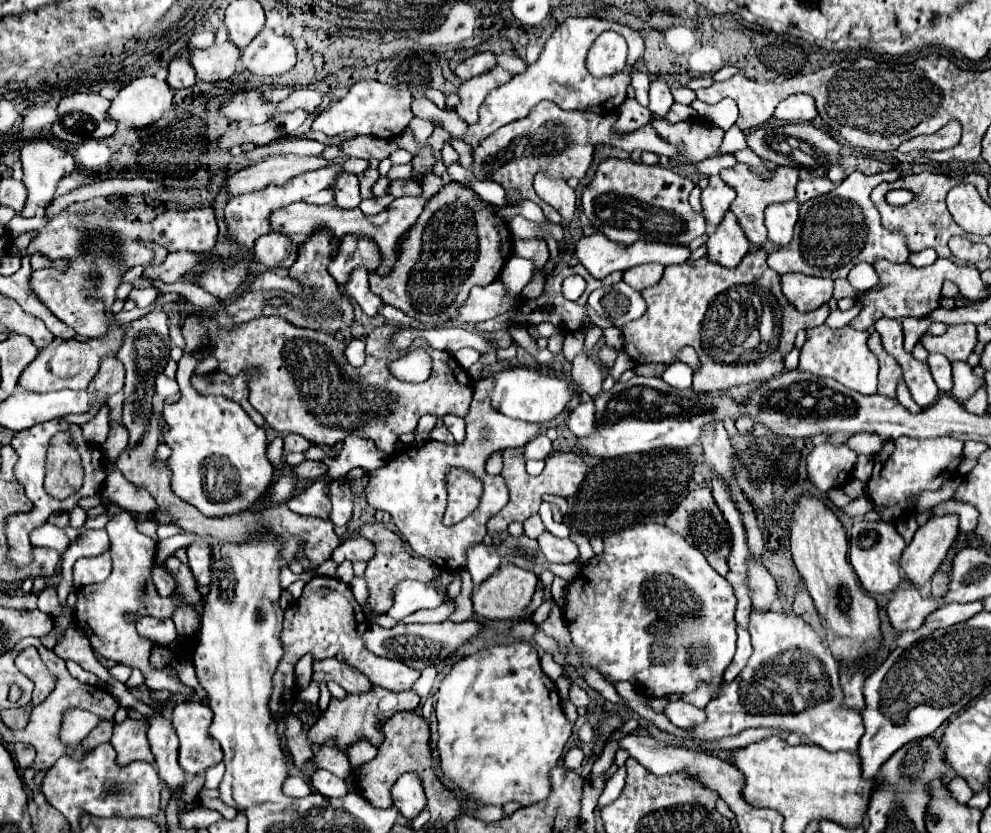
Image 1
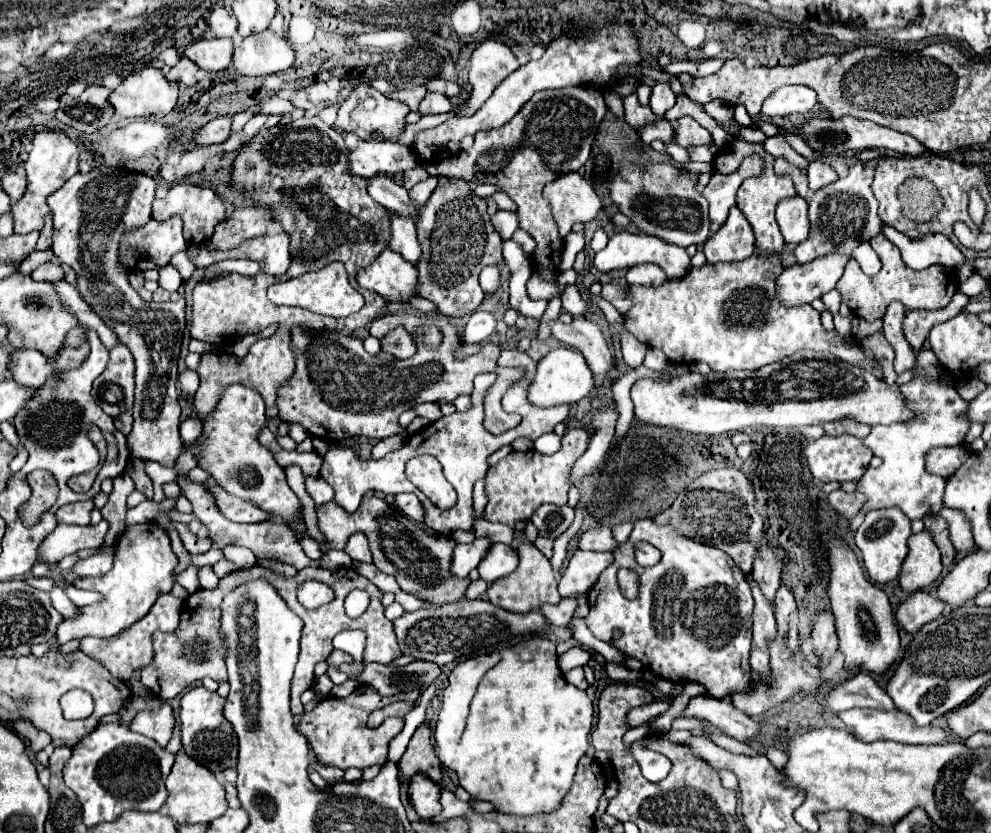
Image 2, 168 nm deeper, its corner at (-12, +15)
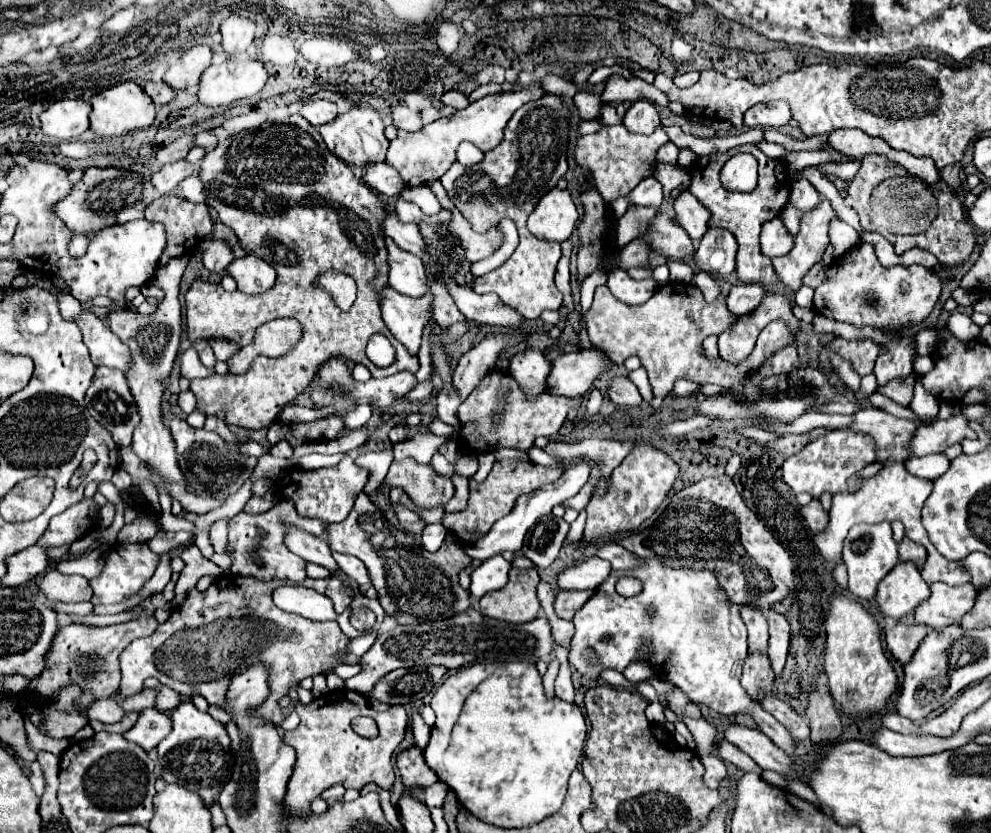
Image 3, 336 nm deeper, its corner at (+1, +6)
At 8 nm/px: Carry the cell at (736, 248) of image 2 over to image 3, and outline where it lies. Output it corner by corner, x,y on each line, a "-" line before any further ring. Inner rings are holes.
709,229
699,249
695,251
693,259
695,265
709,273
715,279
723,279
735,271
735,255
737,255
737,241
727,229

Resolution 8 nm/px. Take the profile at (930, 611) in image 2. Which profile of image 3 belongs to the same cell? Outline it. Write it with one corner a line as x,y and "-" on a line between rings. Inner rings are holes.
899,621
885,631
887,649
901,665
905,665
911,661
913,653
917,651
917,647
925,639
925,635
927,635
925,625
907,625
907,623

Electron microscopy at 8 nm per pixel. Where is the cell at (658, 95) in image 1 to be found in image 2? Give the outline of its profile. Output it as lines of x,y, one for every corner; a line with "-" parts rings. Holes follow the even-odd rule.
658,82
652,88
652,96
650,96
650,108
654,110
656,116
664,116
664,112
668,108
672,108
676,102
676,94
672,92
668,82

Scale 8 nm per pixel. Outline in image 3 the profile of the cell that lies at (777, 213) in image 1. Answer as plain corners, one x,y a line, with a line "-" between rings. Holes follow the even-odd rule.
779,217
763,225
763,231
761,231
761,253
763,255
771,259
781,257
781,255
787,255
791,247
793,247
793,237
789,235
789,231
785,229

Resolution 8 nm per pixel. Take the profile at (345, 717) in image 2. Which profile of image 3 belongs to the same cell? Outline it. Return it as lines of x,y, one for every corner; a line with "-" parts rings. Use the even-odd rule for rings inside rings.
341,689
313,699
307,705
297,703
295,711
301,717
301,723
297,729
285,731
283,737
283,741
297,753
283,805
287,817
311,815
311,803
333,785
343,785
345,789
357,791
361,791
361,787
365,787
367,783
375,783
387,791
393,787
395,771
391,765
391,757
403,741
407,729
407,713
403,707
391,707
389,711
379,713
371,709
361,693
-
359,715
367,715
377,721
379,735
375,739
365,739
351,729
351,719

